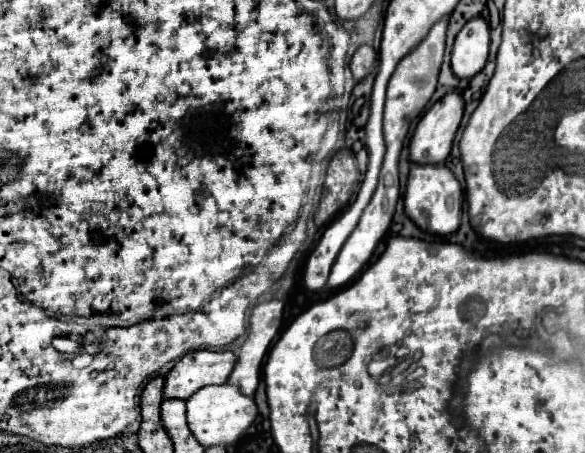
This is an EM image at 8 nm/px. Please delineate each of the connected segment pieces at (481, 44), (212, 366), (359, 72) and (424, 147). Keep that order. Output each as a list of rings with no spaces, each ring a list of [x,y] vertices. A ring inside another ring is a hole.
[[[482,16],[464,24],[452,48],[452,70],[458,78],[472,78],[486,64],[490,48],[490,26]]]
[[[196,350],[176,362],[166,376],[166,398],[188,400],[208,384],[224,384],[234,370],[236,356],[230,350]]]
[[[360,46],[350,60],[350,70],[354,80],[356,82],[362,80],[372,70],[374,62],[376,62],[376,50],[372,46]]]
[[[460,90],[446,92],[418,122],[410,140],[410,160],[440,164],[448,158],[464,112]]]

